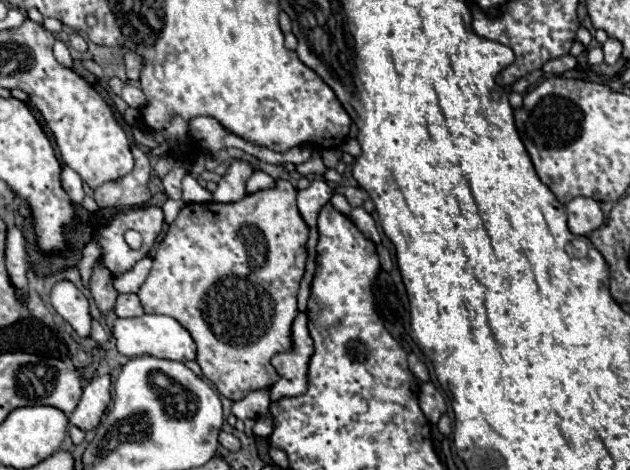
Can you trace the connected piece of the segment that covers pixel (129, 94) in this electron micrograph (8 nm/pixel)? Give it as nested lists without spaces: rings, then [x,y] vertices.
[[[112,77],[112,79],[110,79],[110,89],[112,89],[114,93],[122,95],[122,99],[124,99],[130,107],[134,107],[134,109],[142,109],[144,103],[146,103],[146,95],[142,93],[140,87],[136,87],[136,85],[132,85],[132,83],[122,83],[118,77]]]

